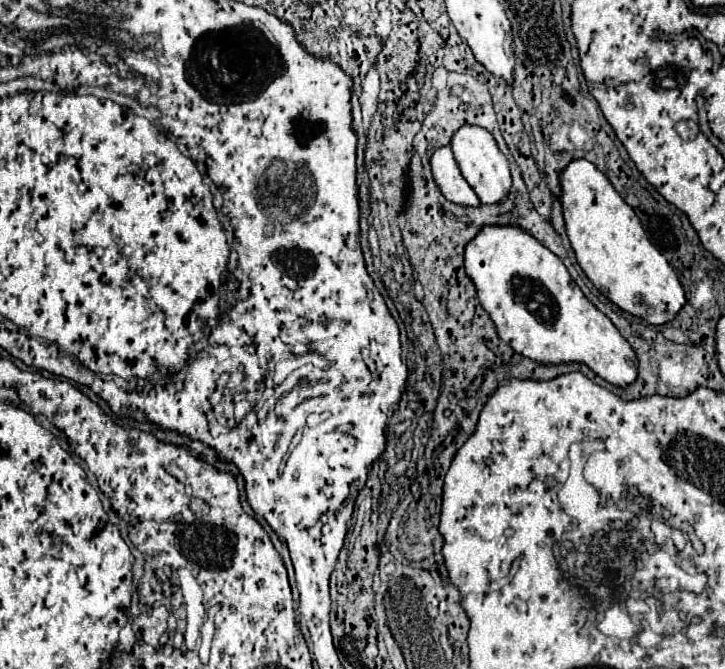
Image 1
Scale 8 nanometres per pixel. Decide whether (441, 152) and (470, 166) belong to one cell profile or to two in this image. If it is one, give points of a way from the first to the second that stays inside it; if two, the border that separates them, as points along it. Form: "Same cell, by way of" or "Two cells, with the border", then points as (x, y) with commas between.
Two cells, with the border (449, 146), (452, 148), (452, 153), (460, 166), (464, 179), (468, 181), (474, 193), (478, 195), (481, 204)

